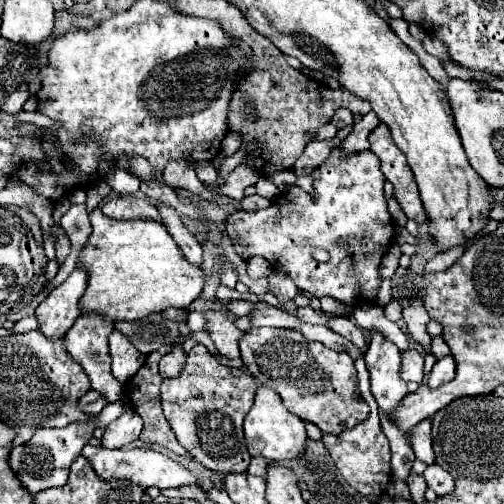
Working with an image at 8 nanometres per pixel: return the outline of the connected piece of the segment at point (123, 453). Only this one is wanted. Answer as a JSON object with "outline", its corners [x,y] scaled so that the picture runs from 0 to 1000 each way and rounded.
{"outline":[[[171,881],[167,893],[163,893],[163,905],[183,921],[187,937],[198,944],[198,948],[242,948],[242,952],[258,952],[262,960],[274,960],[282,968],[298,968],[298,964],[310,964],[310,968],[357,968],[365,960],[385,960],[397,968],[397,956],[393,948],[369,933],[361,921],[345,917],[341,909],[325,905],[321,897],[310,897],[310,893],[298,893],[298,889],[238,889],[238,893],[214,893],[214,889],[202,889],[202,885],[179,885]]]}

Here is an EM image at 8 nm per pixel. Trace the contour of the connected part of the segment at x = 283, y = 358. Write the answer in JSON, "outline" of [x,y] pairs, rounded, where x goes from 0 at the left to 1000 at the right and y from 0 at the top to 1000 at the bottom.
{"outline":[[[500,651],[476,675],[476,698],[480,698],[484,726],[492,730],[492,738],[516,762],[548,774],[556,782],[563,806],[579,821],[587,821],[603,837],[627,841],[647,861],[671,865],[675,857],[694,853],[706,841],[714,841],[734,821],[734,810],[718,794],[714,774],[710,774],[710,750],[706,750],[702,714],[683,698],[663,698],[663,694],[647,690],[635,679],[603,675],[603,667],[595,667],[595,659],[575,655],[575,651]]]}

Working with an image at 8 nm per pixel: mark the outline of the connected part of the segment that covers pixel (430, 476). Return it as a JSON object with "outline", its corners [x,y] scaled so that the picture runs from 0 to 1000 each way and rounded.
{"outline":[[[853,921],[845,933],[841,933],[841,948],[849,956],[849,964],[873,984],[873,980],[889,980],[893,972],[901,972],[901,952],[897,944],[873,929],[869,921]]]}

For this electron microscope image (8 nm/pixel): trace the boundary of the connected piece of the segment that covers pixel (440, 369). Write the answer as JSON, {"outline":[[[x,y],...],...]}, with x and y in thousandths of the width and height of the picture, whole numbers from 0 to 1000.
{"outline":[[[885,706],[877,714],[865,714],[857,738],[853,738],[853,750],[849,750],[849,770],[869,770],[893,754],[901,754],[901,738],[905,738],[905,722],[901,722],[901,710],[897,706]]]}

